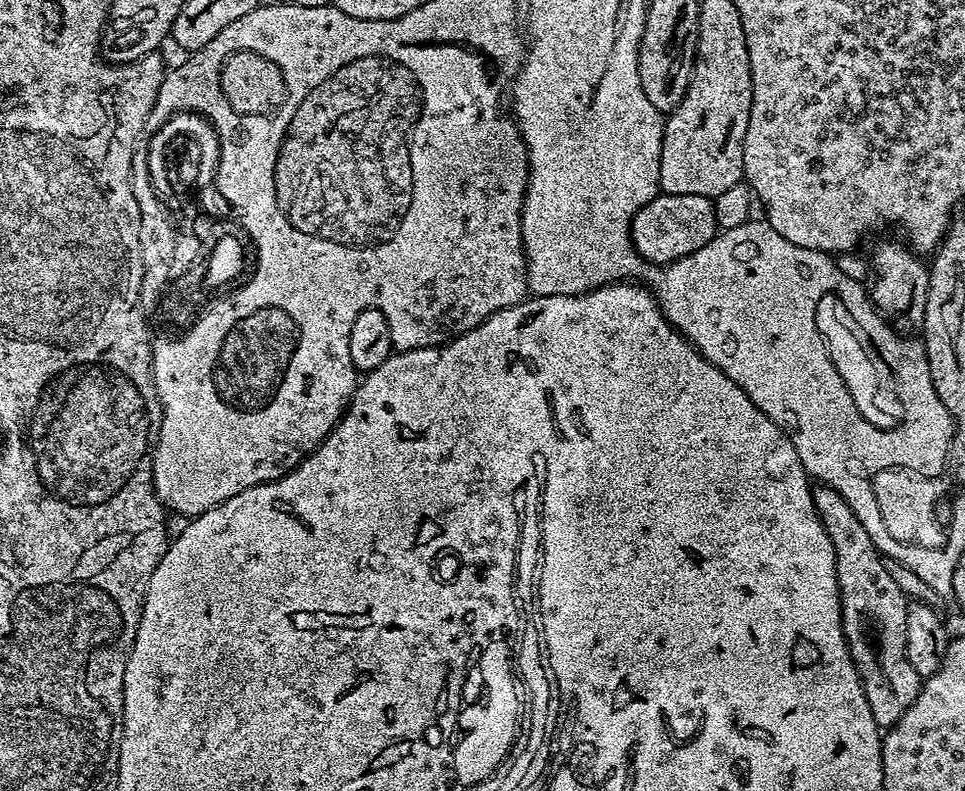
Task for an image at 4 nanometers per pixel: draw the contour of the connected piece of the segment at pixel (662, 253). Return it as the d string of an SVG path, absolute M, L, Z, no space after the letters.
M658 194L632 219L632 244L636 253L652 266L673 264L675 260L692 256L717 236L716 211L717 205L706 196Z

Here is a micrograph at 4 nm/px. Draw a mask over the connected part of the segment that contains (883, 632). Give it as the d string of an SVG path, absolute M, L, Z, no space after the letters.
M816 486L812 498L818 518L834 546L838 590L840 591L840 617L842 630L848 640L848 653L862 682L870 714L882 730L893 728L910 710L918 698L922 678L906 658L906 610L910 600L882 566L882 553L876 549L862 522L854 518L854 510L833 488Z

